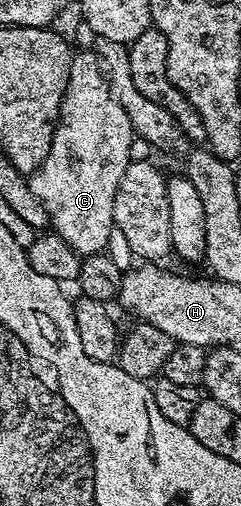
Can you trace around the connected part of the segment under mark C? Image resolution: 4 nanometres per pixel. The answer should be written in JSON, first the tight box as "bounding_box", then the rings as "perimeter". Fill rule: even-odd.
{"bounding_box":[28,50,133,257],"perimeter":[[[78,50],[71,61],[71,77],[67,77],[51,153],[28,180],[31,193],[47,209],[52,230],[82,257],[104,252],[109,234],[114,234],[115,193],[131,162],[133,143],[133,126],[111,93],[101,58],[96,50]]]}

